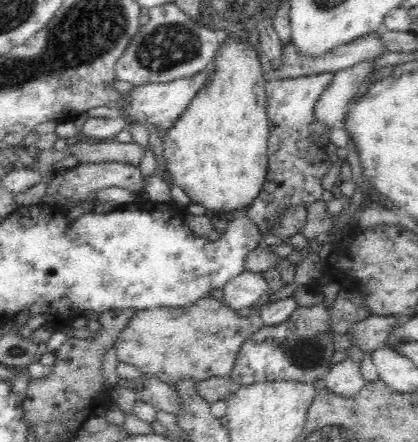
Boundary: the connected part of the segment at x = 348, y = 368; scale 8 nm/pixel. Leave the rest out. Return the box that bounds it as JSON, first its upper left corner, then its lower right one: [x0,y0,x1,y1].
[324,359,367,398]

